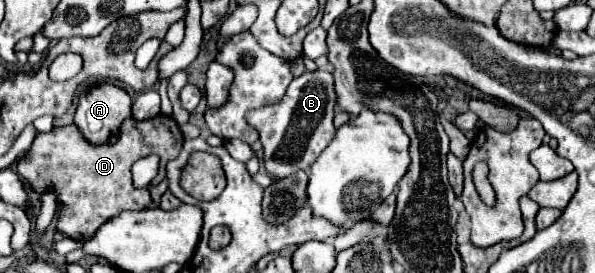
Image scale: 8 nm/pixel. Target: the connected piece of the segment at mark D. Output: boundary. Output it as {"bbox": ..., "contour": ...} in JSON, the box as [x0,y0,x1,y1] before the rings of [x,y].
{"bbox":[18,116,184,242],"contour":[[[156,116],[156,118],[150,118],[150,120],[142,120],[142,122],[138,122],[134,118],[128,118],[128,120],[122,122],[120,132],[112,142],[94,144],[94,146],[82,136],[82,132],[74,124],[68,124],[68,126],[52,128],[46,134],[38,134],[36,140],[32,142],[30,150],[18,160],[18,172],[26,182],[30,182],[32,190],[36,190],[36,192],[44,192],[46,188],[56,190],[58,200],[64,204],[64,210],[58,218],[58,230],[62,234],[66,234],[68,238],[86,242],[88,238],[92,238],[98,232],[98,228],[104,222],[108,222],[116,214],[126,212],[126,210],[144,210],[152,204],[150,190],[148,188],[136,188],[132,184],[130,168],[136,160],[144,158],[144,156],[150,156],[150,154],[158,154],[160,156],[160,174],[152,180],[152,186],[156,186],[166,176],[166,164],[180,154],[182,142],[184,142],[184,136],[180,132],[180,126],[170,116]]]}

